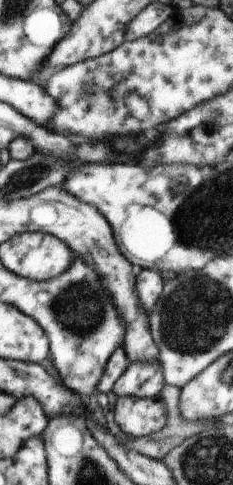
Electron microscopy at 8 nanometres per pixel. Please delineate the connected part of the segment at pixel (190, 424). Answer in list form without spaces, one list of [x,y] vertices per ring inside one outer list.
[[[164,384],[159,392],[159,398],[166,408],[164,427],[144,437],[127,437],[118,434],[120,446],[147,458],[162,460],[167,452],[179,446],[185,438],[217,426],[215,419],[185,420],[178,409],[179,391],[177,387]]]

